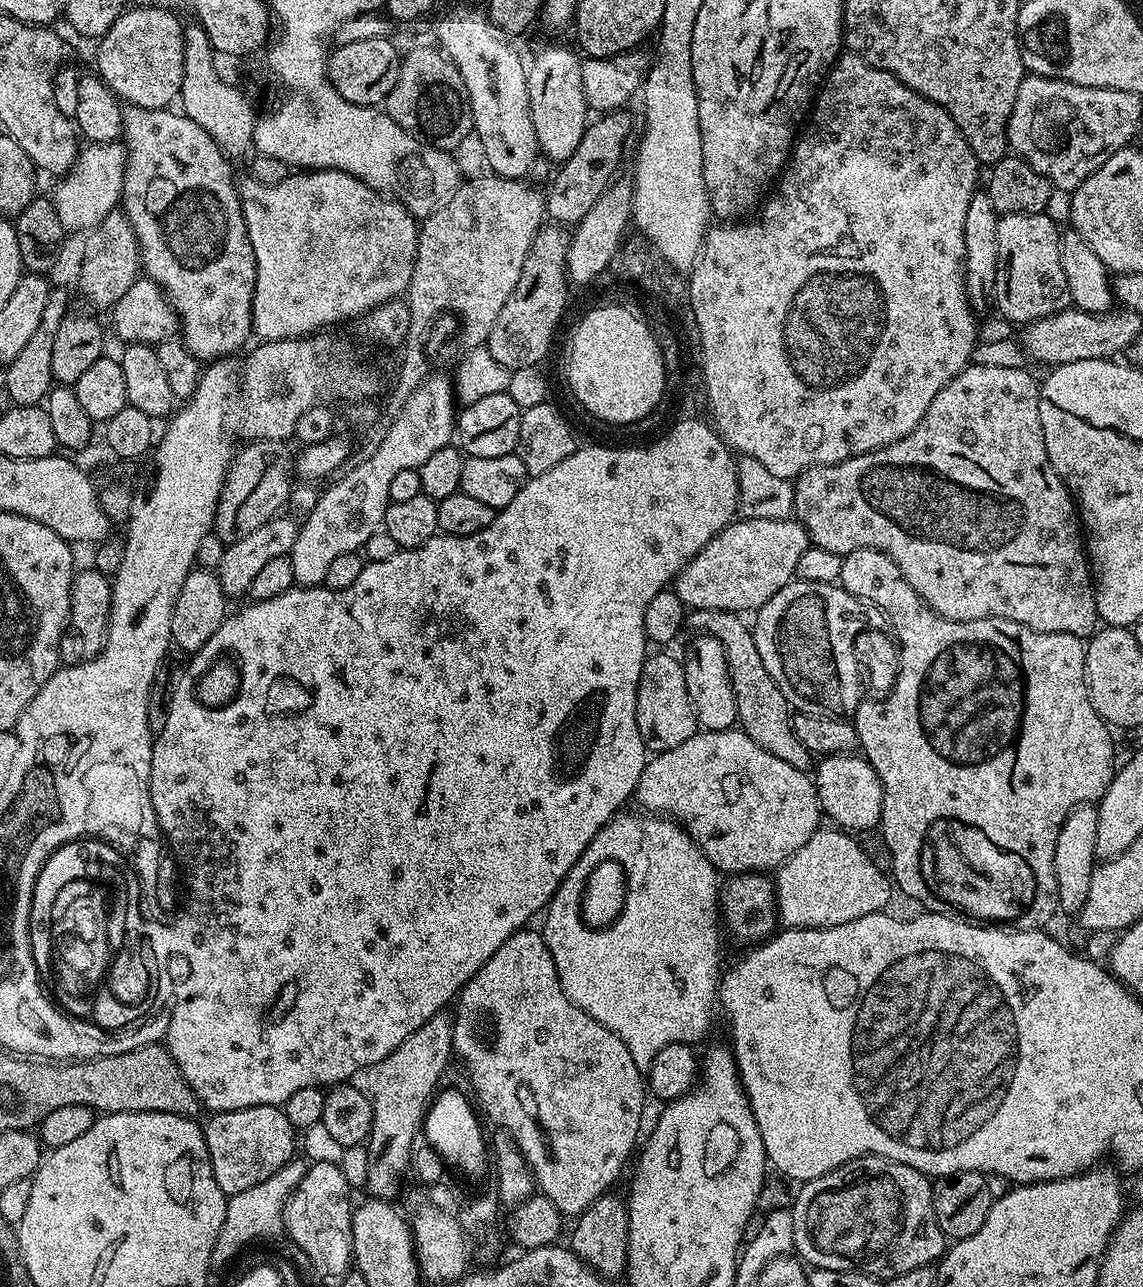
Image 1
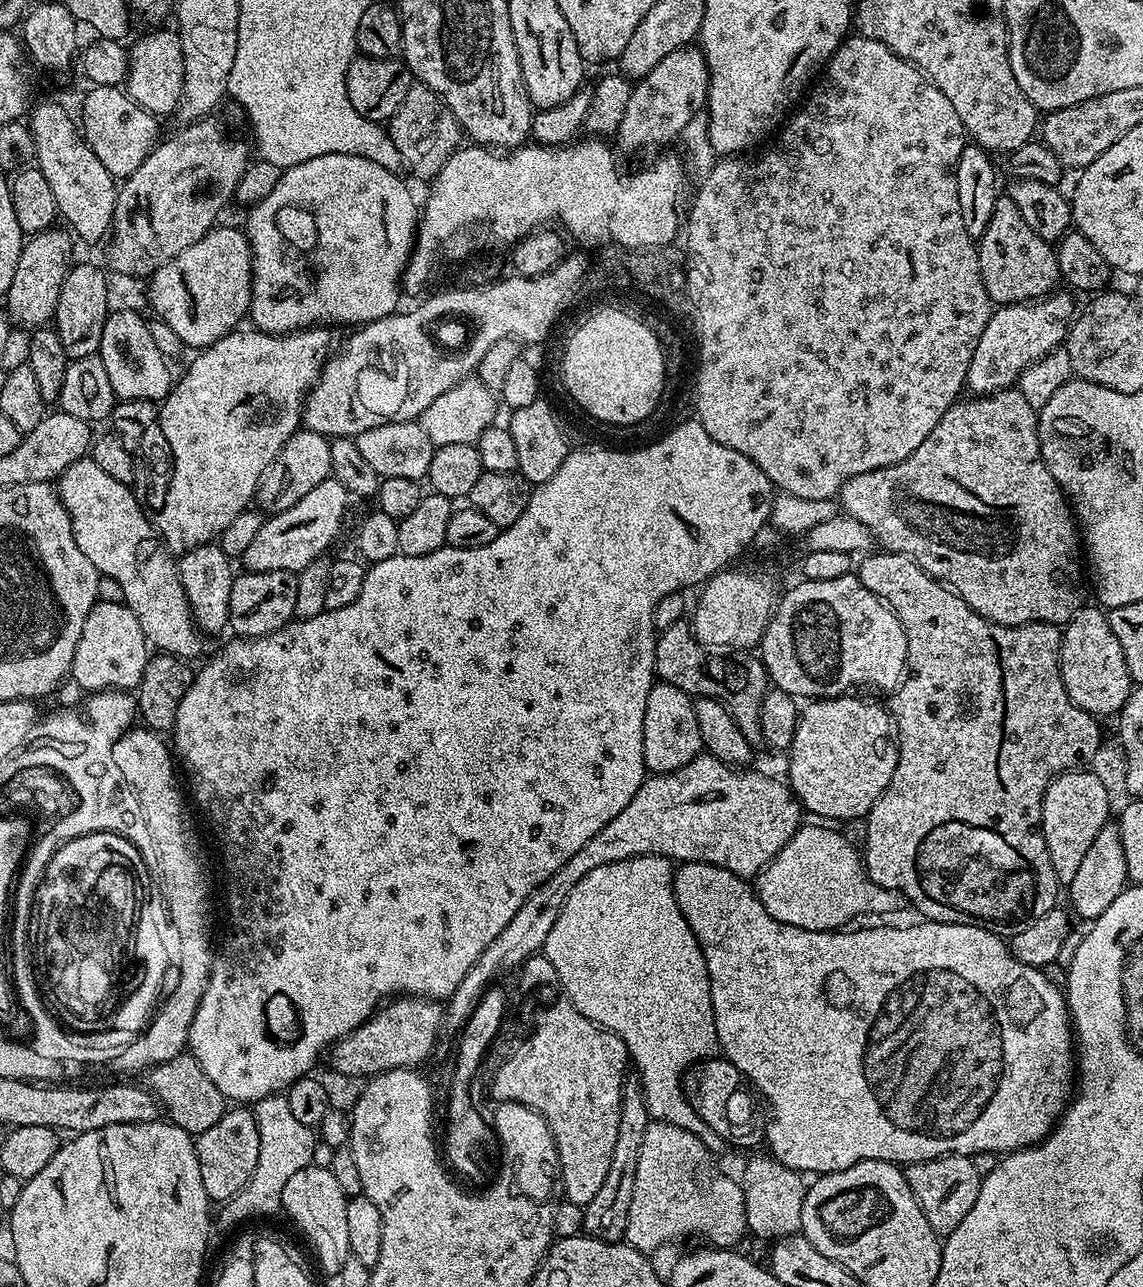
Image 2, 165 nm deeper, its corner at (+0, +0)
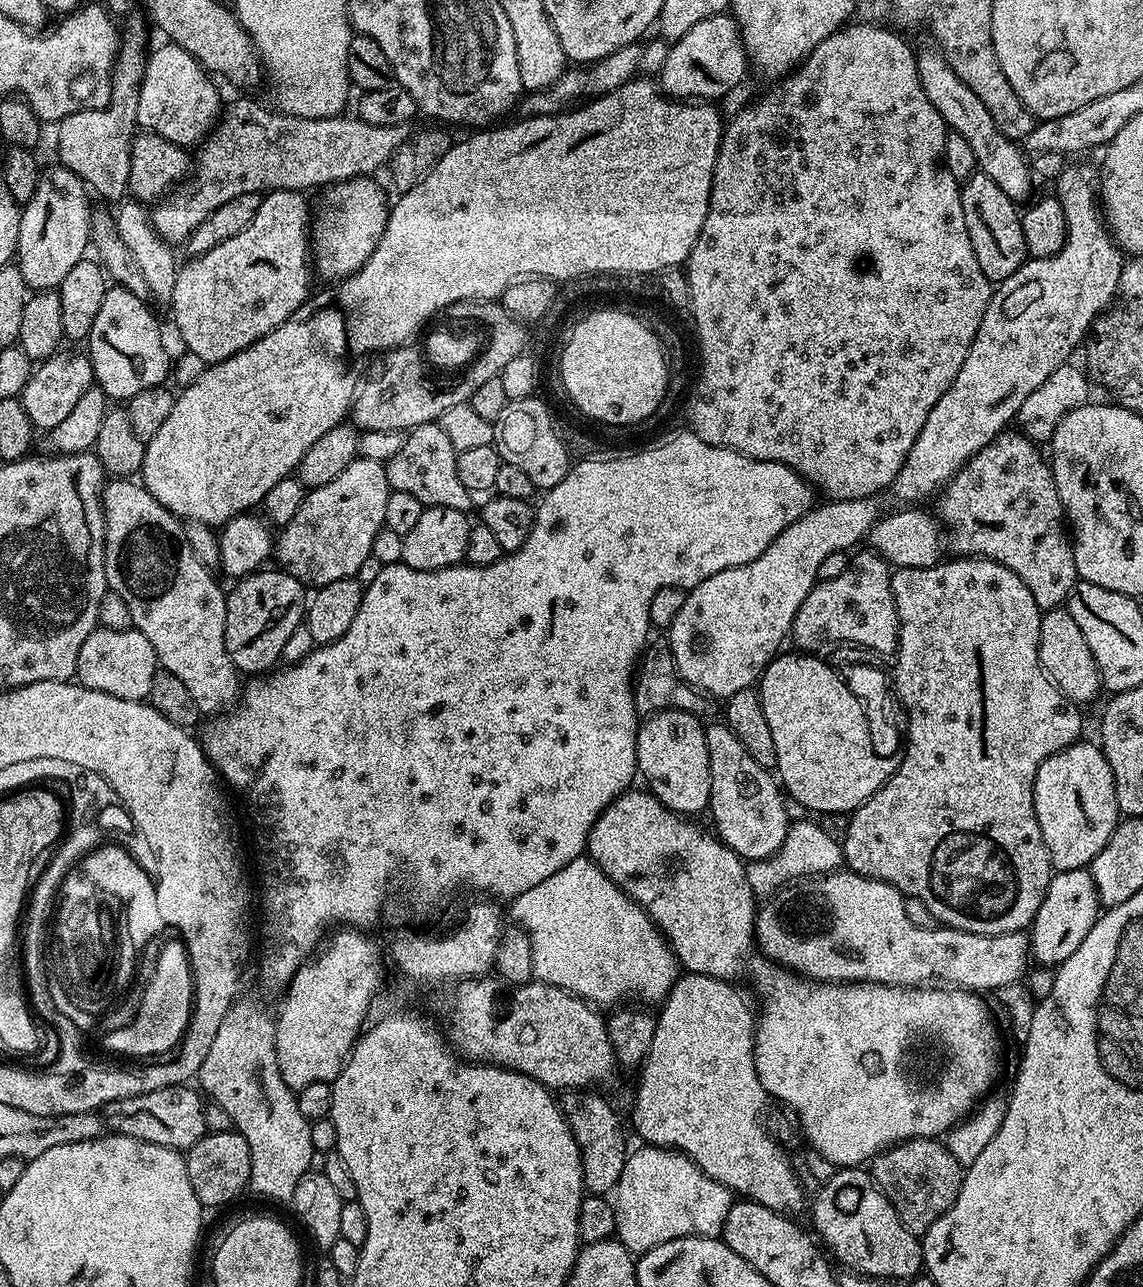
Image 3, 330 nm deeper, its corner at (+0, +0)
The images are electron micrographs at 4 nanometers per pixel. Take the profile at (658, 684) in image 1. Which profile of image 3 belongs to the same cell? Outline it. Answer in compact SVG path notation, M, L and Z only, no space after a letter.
M667 708L661 712L653 712L648 720L636 729L636 767L639 775L644 776L647 791L657 796L672 812L692 814L688 812L704 812L710 798L710 754L706 750L705 725L701 717L683 712L677 708Z

